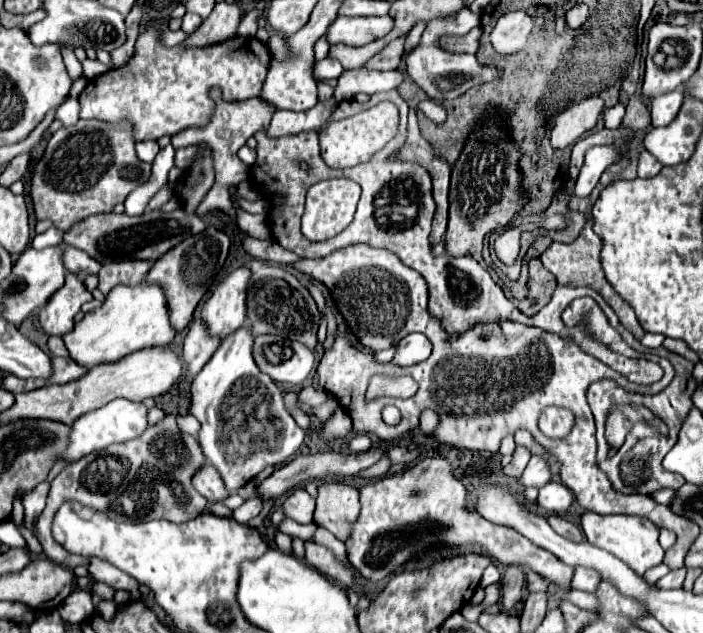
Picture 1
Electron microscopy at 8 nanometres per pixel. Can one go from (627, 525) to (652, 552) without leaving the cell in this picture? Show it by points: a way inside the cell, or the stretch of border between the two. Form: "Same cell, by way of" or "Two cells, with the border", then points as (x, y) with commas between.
Same cell, by way of (644, 535)

